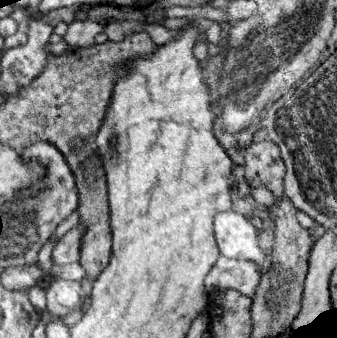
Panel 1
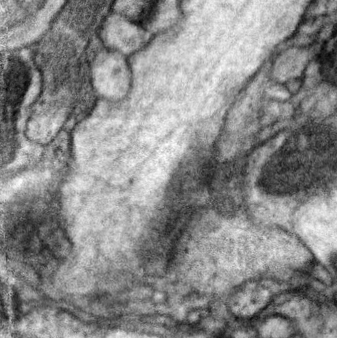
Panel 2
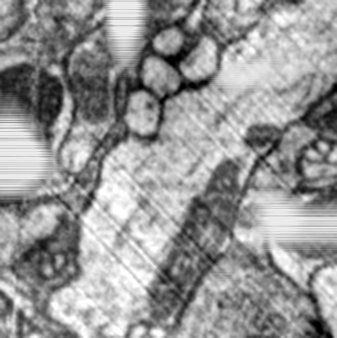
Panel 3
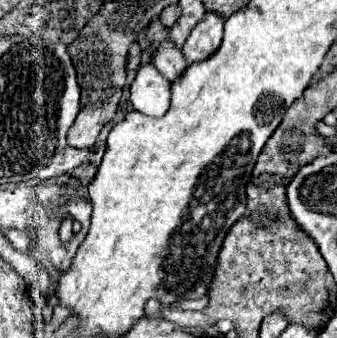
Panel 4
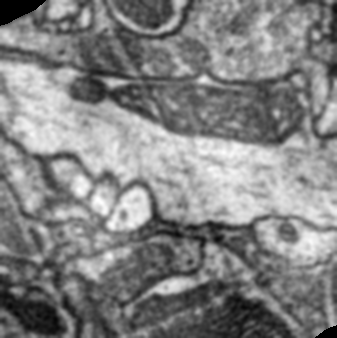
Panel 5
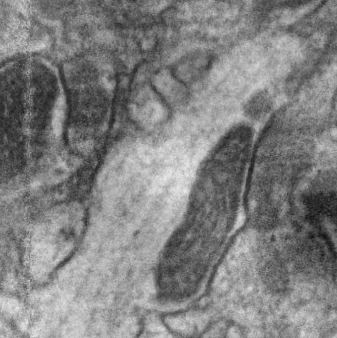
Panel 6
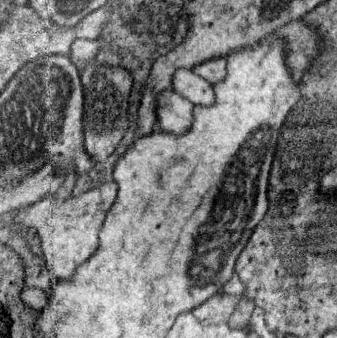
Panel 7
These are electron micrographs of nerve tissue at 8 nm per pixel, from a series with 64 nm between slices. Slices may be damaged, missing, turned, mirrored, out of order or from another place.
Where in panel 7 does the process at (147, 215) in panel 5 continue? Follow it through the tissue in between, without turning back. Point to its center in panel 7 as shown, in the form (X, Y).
(176, 113)

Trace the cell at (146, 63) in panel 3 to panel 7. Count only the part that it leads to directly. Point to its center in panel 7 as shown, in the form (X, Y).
(199, 93)

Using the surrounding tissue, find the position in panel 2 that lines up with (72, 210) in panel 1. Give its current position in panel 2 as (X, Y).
(247, 152)

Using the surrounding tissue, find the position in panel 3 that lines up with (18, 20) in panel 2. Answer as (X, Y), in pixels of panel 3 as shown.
(50, 33)

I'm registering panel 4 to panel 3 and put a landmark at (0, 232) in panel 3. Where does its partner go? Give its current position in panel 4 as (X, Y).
(19, 204)

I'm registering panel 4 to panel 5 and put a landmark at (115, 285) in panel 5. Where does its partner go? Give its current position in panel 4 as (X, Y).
(88, 51)

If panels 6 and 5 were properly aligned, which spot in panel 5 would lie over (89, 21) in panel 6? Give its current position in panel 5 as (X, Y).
(74, 284)

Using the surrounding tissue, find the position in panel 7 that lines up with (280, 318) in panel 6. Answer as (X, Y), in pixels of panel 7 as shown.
(300, 302)

